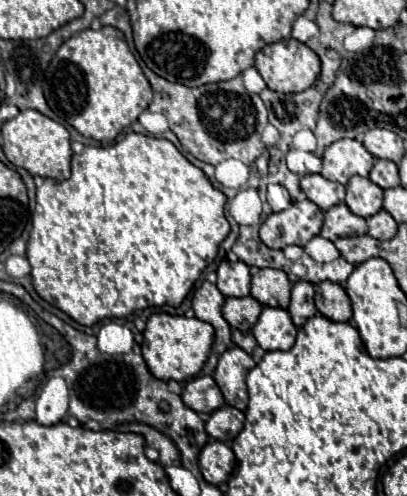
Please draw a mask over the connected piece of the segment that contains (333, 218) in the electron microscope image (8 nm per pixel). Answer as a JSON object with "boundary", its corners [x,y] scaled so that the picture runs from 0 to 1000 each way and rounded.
{"boundary":[[[835,407],[816,415],[801,435],[796,435],[796,456],[786,476],[801,484],[830,484],[845,476],[875,476],[875,472],[899,472],[899,444],[865,431],[860,419]]]}

